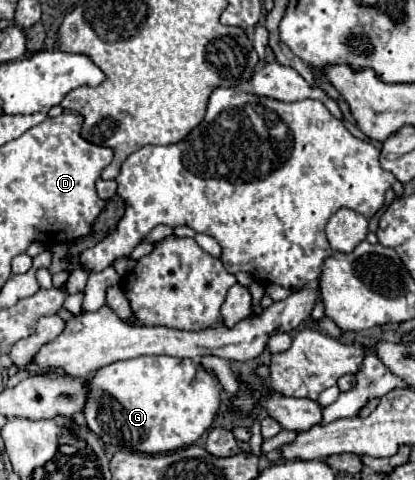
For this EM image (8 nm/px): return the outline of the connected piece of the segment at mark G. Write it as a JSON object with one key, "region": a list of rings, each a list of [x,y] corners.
{"region":[[[140,356],[126,362],[114,362],[96,370],[96,374],[88,380],[90,396],[84,408],[84,418],[88,428],[100,436],[102,442],[122,446],[134,452],[144,454],[160,454],[172,452],[184,446],[194,444],[212,424],[218,406],[220,406],[220,382],[216,376],[208,374],[202,364],[184,358],[170,356]]]}

